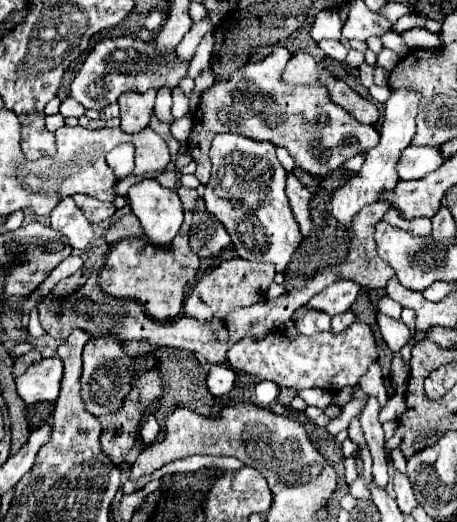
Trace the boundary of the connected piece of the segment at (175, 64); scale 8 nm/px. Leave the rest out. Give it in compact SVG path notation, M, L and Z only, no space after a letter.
M118 36L118 38L108 38L98 42L92 52L88 54L88 58L84 60L80 72L76 74L70 94L72 98L76 98L84 108L92 108L92 110L102 110L114 102L118 102L120 94L124 92L144 92L150 88L170 88L176 90L180 80L188 76L188 64L190 62L182 62L178 60L174 50L166 50L158 52L158 48L154 46L154 42L144 42L144 40L136 40L136 38L128 38L128 36Z

